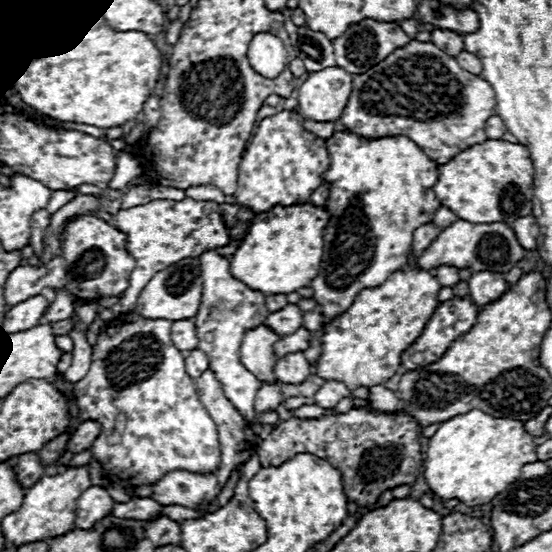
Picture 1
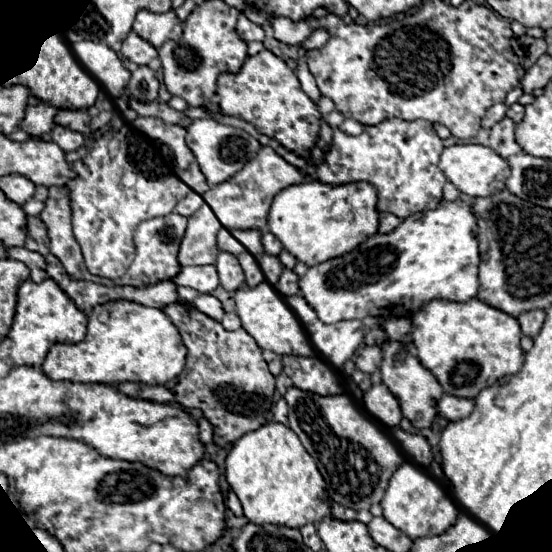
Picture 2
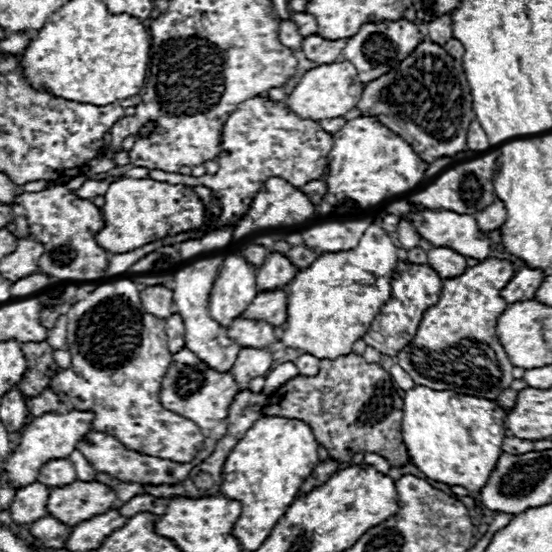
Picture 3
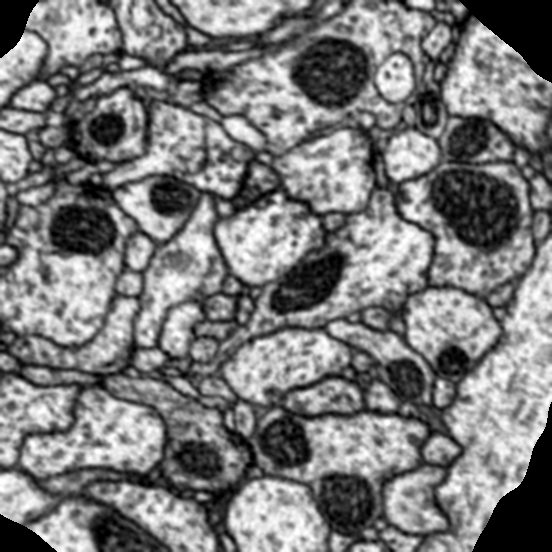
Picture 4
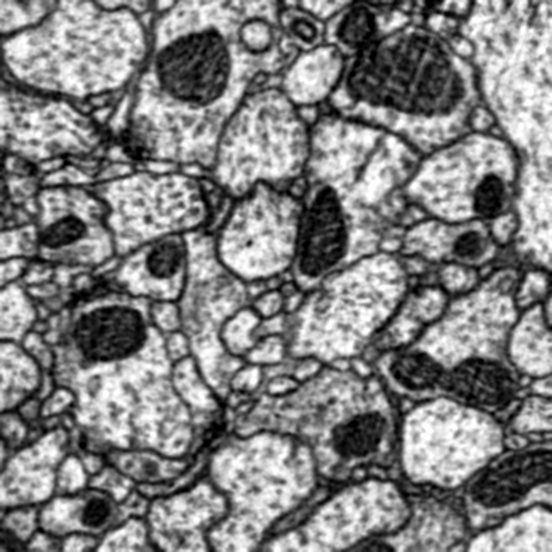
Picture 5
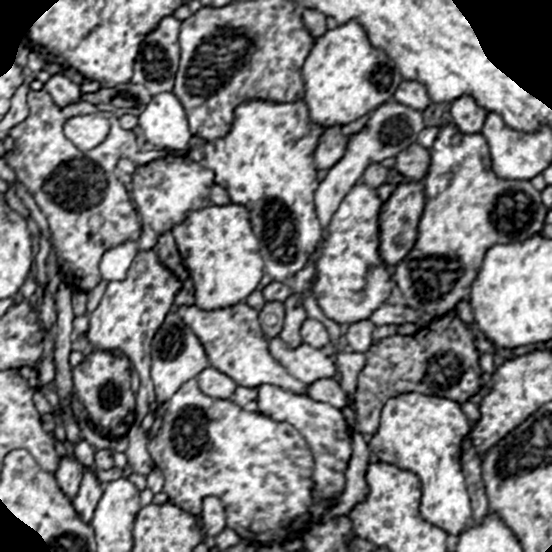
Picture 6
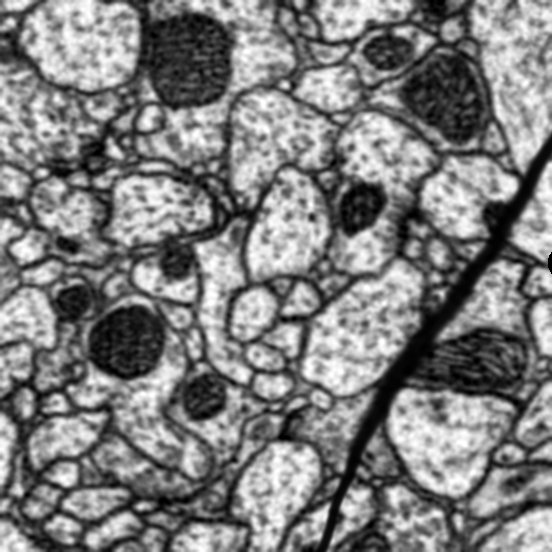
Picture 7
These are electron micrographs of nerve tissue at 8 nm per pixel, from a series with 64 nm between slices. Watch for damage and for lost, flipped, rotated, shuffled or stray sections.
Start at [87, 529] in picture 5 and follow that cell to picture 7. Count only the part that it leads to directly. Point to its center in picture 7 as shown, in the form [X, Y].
[90, 503]

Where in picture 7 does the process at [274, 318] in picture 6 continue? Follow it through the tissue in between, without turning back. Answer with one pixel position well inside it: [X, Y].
[304, 298]

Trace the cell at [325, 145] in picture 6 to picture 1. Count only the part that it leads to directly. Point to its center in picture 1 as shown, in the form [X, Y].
[423, 237]

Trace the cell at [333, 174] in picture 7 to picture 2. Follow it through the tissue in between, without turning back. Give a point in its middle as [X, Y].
[388, 224]

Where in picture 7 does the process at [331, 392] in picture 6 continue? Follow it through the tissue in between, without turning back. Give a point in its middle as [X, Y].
[269, 387]

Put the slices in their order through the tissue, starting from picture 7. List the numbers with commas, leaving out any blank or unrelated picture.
7, 3, 2, 5, 1, 4, 6

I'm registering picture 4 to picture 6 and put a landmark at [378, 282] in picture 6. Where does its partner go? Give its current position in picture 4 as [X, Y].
[267, 393]

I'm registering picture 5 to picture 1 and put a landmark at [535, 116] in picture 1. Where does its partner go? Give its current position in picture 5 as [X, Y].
[523, 110]

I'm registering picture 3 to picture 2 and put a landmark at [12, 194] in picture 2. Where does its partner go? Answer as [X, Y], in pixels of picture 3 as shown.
[61, 480]

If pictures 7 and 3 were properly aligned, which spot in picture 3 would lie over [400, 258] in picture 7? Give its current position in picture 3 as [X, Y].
[373, 231]

